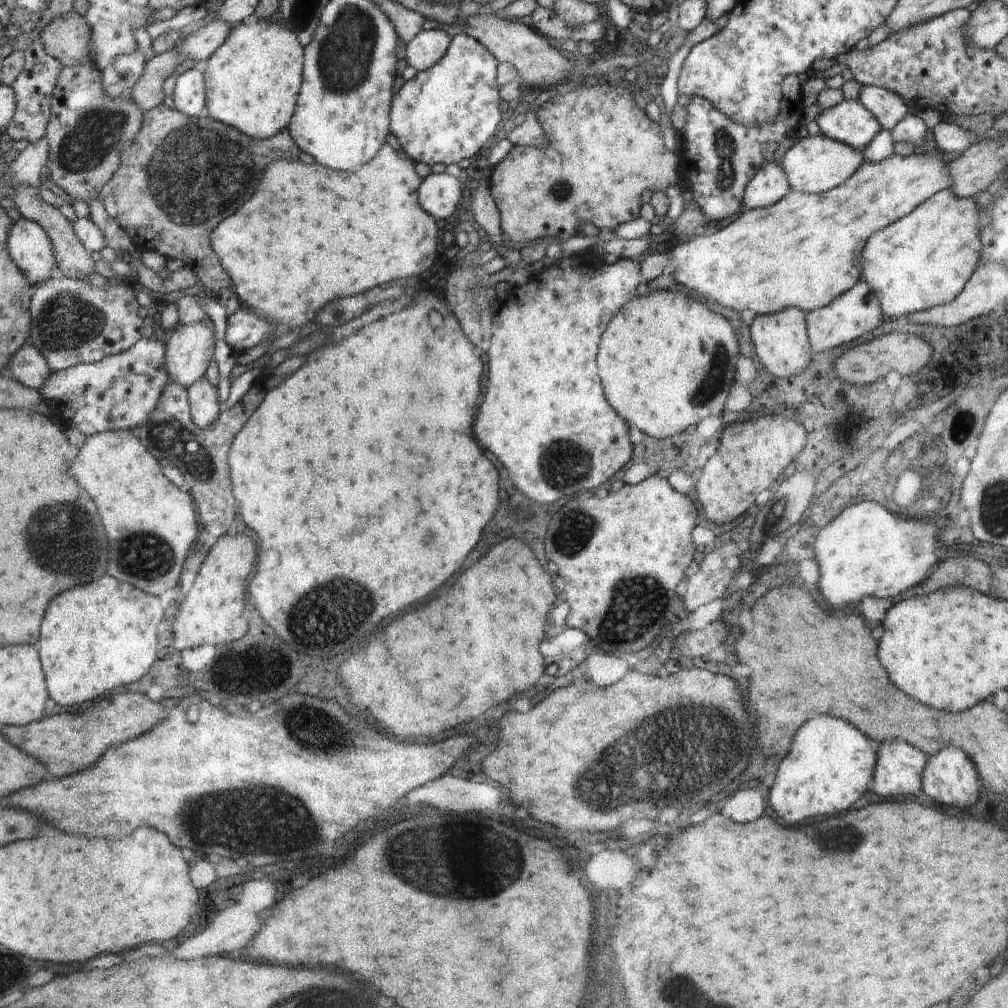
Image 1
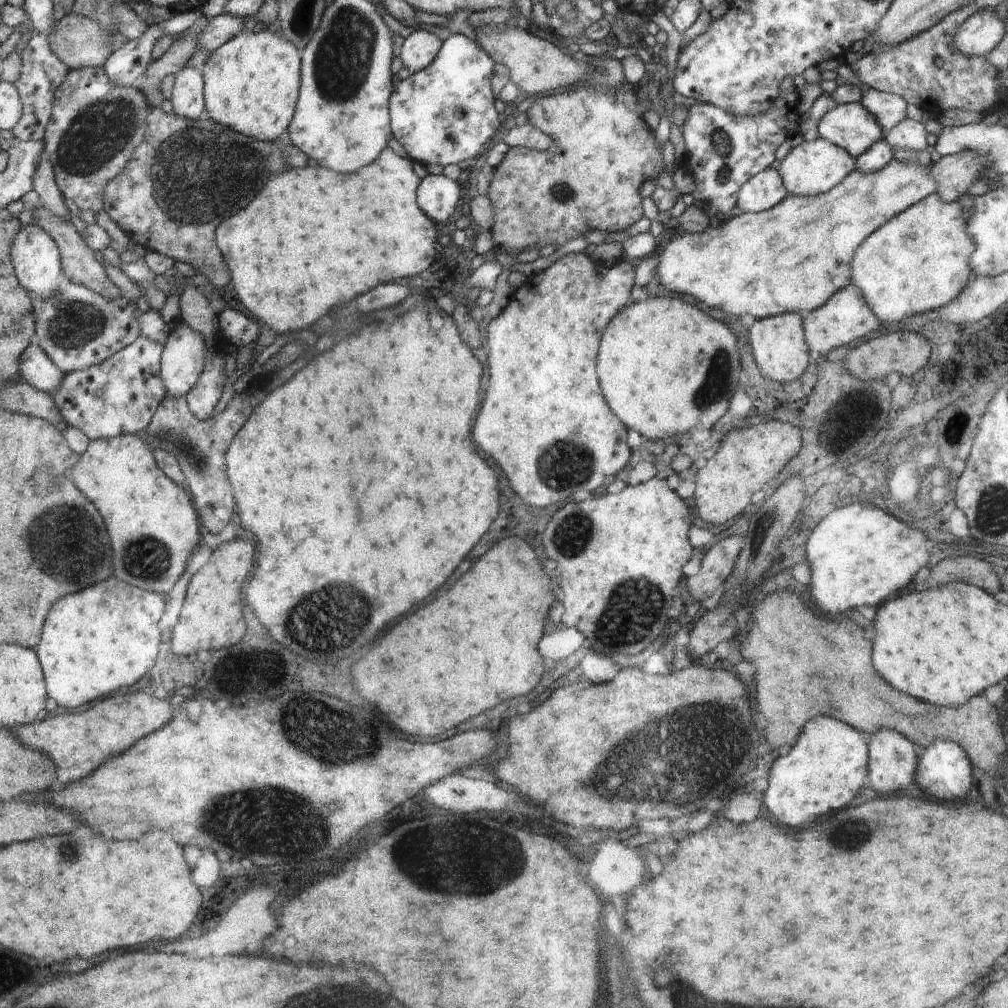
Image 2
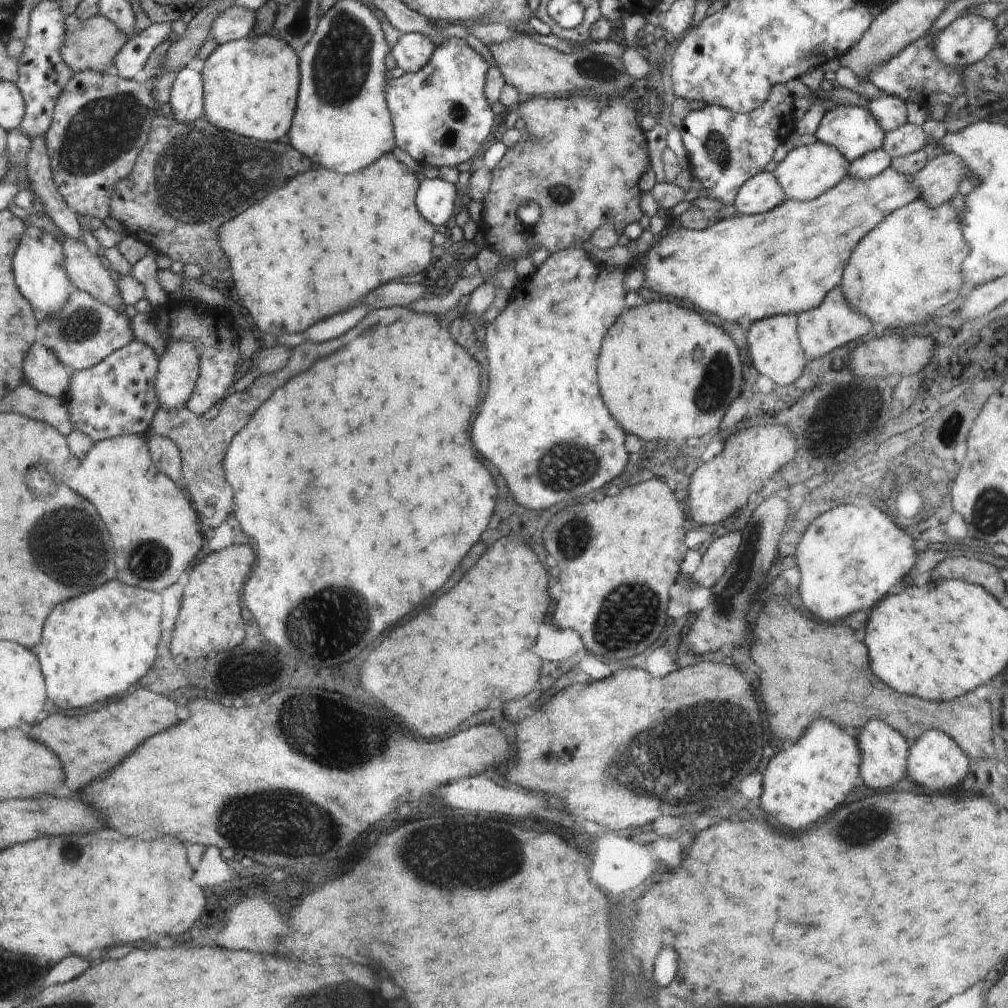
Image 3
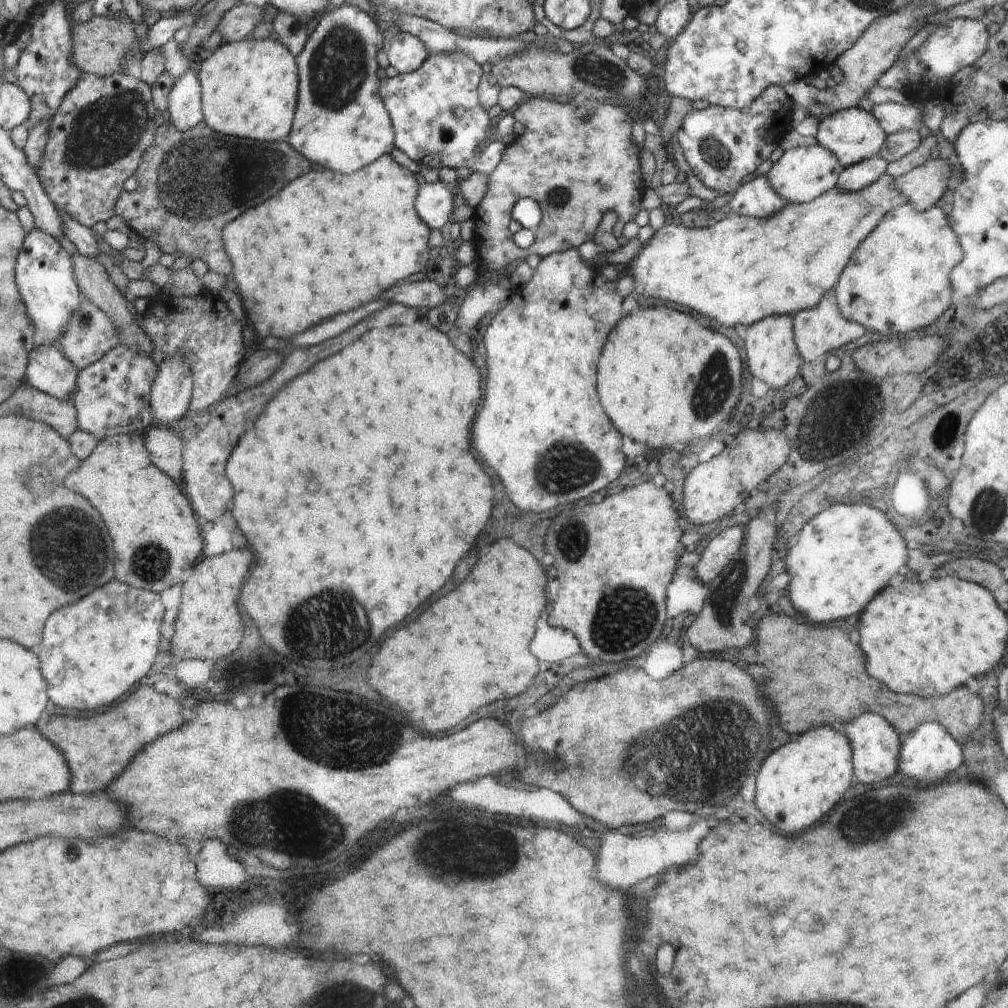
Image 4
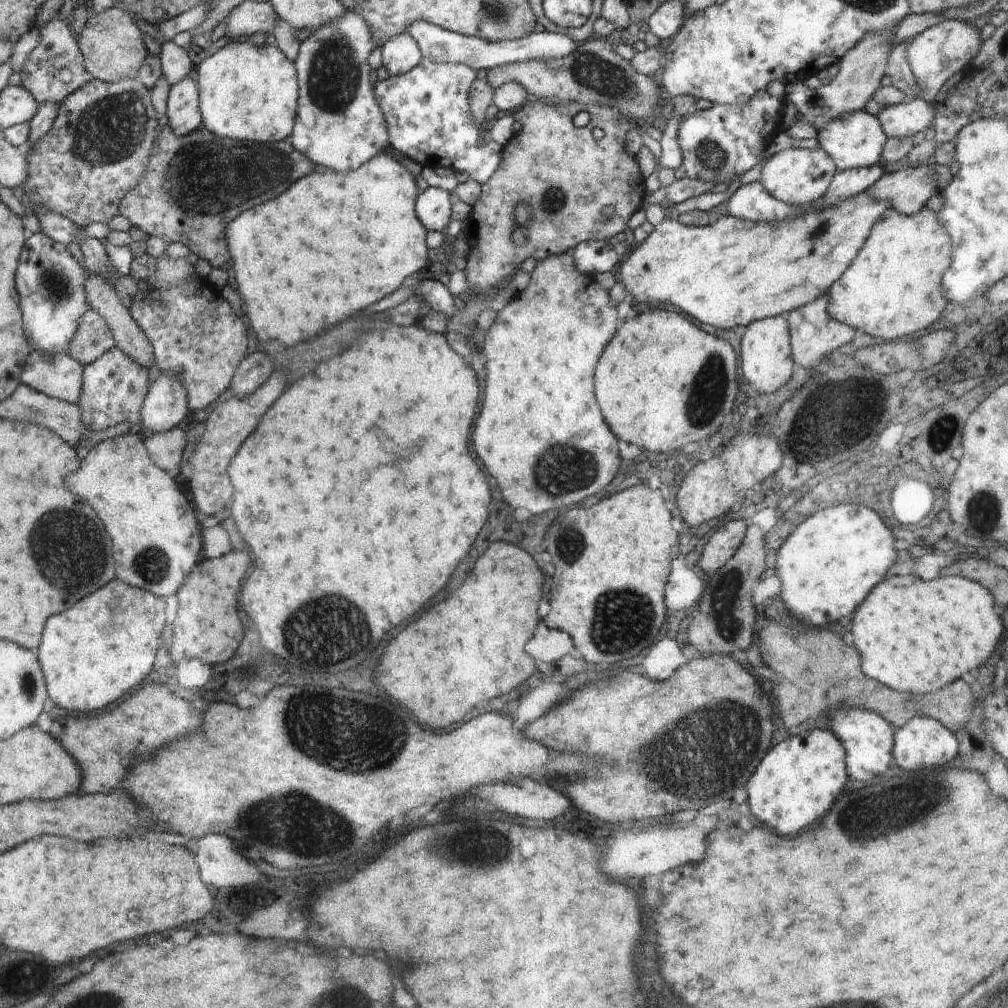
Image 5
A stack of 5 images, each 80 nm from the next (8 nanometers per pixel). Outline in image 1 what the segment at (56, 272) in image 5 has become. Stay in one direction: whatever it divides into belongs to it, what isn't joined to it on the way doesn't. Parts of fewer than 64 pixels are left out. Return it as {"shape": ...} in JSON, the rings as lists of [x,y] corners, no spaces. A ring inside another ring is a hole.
{"shape":[[[30,219],[13,221],[7,236],[7,249],[16,266],[36,286],[50,280],[50,270],[56,266],[56,252],[50,235]]]}

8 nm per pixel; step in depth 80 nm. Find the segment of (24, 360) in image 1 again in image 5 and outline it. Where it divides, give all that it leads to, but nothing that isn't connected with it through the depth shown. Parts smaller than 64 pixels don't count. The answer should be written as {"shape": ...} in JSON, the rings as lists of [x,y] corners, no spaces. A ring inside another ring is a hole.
{"shape":[[[35,350],[24,365],[22,384],[32,390],[69,402],[78,403],[83,385],[84,367],[68,352],[52,356]]]}

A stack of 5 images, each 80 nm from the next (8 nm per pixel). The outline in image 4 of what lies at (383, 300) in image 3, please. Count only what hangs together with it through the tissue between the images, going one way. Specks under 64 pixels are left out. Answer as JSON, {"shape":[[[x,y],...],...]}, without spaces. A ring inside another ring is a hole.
{"shape":[[[431,280],[400,282],[392,290],[384,292],[386,302],[404,304],[407,307],[426,306],[432,308],[446,302],[444,286]]]}

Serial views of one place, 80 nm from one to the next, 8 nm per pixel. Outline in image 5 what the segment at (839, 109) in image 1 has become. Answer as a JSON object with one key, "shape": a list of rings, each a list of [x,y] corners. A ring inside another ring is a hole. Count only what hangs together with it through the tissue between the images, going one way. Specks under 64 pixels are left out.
{"shape":[[[865,110],[841,114],[833,118],[817,133],[819,147],[834,161],[838,171],[858,167],[871,167],[881,163],[881,154],[887,141],[880,121]]]}

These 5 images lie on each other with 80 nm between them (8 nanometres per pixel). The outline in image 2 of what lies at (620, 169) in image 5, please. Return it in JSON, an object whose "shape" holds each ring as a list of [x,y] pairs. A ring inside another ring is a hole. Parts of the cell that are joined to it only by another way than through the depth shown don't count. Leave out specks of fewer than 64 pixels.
{"shape":[[[576,86],[570,88],[565,92],[556,91],[556,94],[546,94],[539,96],[535,104],[532,106],[527,114],[528,123],[537,126],[544,134],[547,134],[552,139],[550,148],[545,151],[530,150],[528,147],[510,147],[502,162],[494,168],[494,178],[487,190],[487,197],[492,203],[495,212],[495,223],[490,232],[493,236],[494,246],[500,250],[524,250],[528,246],[535,246],[536,244],[551,244],[555,250],[560,248],[564,243],[572,238],[585,236],[586,232],[591,229],[604,230],[604,232],[625,232],[625,230],[634,224],[637,220],[643,217],[642,201],[640,197],[640,187],[647,179],[656,179],[662,175],[668,177],[672,175],[673,170],[669,170],[663,161],[662,152],[657,145],[655,139],[655,132],[645,123],[643,117],[636,112],[636,94],[629,87],[622,88],[620,86],[612,88],[602,88],[602,86]],[[514,236],[522,246],[509,246],[508,238]]]}

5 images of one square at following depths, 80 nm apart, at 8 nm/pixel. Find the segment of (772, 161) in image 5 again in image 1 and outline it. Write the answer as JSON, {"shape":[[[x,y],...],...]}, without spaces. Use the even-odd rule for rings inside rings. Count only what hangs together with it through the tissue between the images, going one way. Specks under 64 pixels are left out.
{"shape":[[[819,133],[816,136],[797,139],[794,146],[788,149],[782,158],[782,170],[786,174],[791,191],[823,194],[844,184],[864,163],[863,161],[862,152]]]}

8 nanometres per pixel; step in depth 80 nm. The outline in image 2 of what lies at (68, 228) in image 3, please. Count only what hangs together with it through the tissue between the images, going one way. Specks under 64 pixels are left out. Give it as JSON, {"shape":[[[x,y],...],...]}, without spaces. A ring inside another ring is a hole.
{"shape":[[[42,156],[33,176],[33,190],[40,195],[40,205],[52,211],[57,217],[67,220],[70,213],[63,200],[63,194],[55,183],[53,166],[46,156]]]}

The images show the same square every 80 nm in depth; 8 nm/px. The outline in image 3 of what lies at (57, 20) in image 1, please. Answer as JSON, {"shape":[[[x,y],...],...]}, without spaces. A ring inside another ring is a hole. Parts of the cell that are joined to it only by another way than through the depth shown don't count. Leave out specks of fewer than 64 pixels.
{"shape":[[[75,14],[64,17],[63,45],[60,47],[62,60],[74,73],[93,70],[100,73],[108,72],[114,66],[116,53],[129,39],[111,20],[98,14],[86,20],[80,20]]]}

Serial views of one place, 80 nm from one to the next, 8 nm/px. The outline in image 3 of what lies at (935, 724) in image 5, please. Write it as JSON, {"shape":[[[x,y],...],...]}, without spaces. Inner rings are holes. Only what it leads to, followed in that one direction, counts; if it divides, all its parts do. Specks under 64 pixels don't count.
{"shape":[[[930,729],[917,741],[911,743],[908,755],[907,776],[924,786],[928,792],[946,792],[961,784],[969,771],[970,757],[956,744],[956,741],[942,731]]]}

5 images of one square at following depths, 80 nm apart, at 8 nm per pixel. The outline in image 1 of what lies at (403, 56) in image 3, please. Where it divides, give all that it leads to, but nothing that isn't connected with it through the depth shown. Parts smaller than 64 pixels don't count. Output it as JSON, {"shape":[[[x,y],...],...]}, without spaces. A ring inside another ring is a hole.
{"shape":[[[422,30],[406,43],[405,60],[417,71],[431,68],[446,54],[452,36],[444,30]]]}

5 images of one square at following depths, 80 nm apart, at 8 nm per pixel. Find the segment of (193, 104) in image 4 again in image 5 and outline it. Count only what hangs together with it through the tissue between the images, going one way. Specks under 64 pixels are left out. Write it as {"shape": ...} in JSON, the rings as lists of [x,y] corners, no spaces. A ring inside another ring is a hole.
{"shape":[[[190,76],[173,84],[167,99],[167,116],[174,134],[184,136],[199,129],[202,124],[199,109],[199,88]]]}

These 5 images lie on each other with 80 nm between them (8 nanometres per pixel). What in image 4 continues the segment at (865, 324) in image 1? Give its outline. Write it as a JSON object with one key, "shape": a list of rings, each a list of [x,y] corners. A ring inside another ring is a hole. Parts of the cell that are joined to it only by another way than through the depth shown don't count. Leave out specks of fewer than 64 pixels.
{"shape":[[[834,289],[824,293],[822,300],[815,307],[804,309],[793,315],[794,340],[801,358],[804,358],[806,362],[812,362],[812,359],[824,356],[826,352],[836,351],[841,346],[850,344],[852,340],[860,338],[866,331],[867,328],[864,325],[848,320],[841,313]]]}

